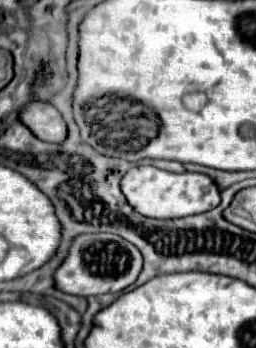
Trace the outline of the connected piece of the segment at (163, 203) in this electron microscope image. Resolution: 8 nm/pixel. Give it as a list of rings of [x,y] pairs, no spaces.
[[[155,166],[131,168],[121,180],[121,192],[125,194],[133,210],[137,210],[141,216],[147,218],[183,218],[211,210],[221,202],[219,188],[209,176],[195,172],[175,174],[175,172],[159,170]]]

